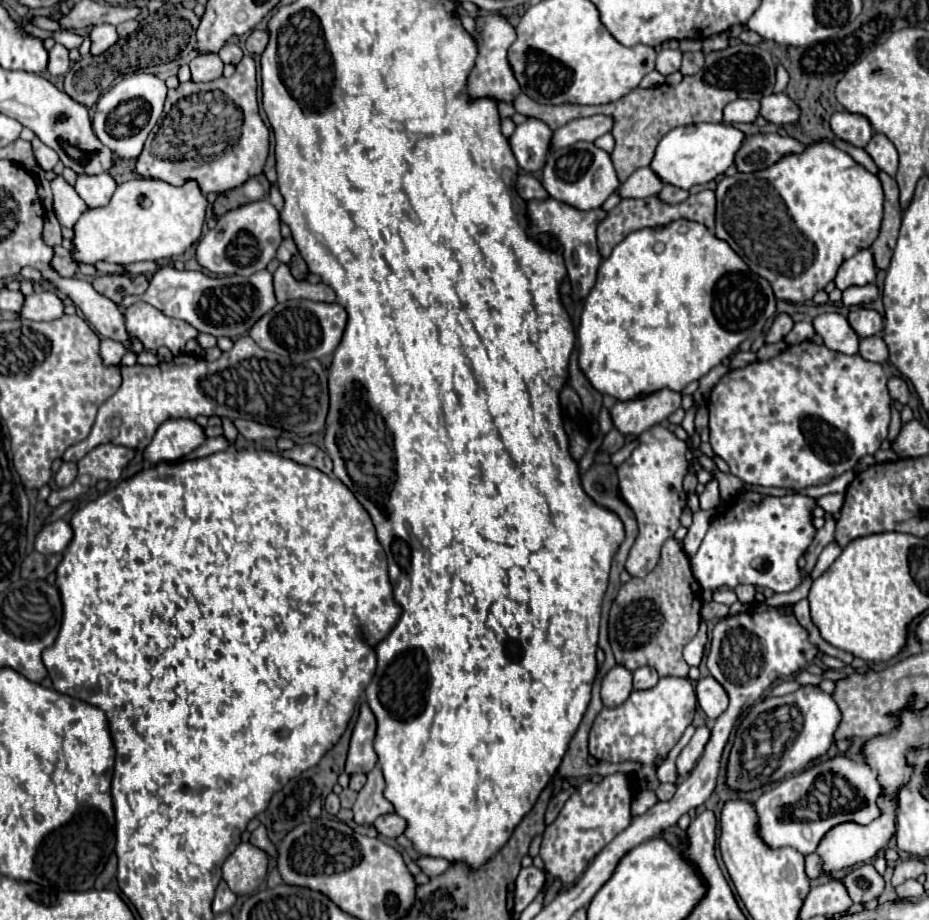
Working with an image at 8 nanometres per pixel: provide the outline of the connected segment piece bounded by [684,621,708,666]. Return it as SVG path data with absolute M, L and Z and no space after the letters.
M701 621L698 634L684 648L684 660L690 666L698 666L701 663L707 641L707 621Z

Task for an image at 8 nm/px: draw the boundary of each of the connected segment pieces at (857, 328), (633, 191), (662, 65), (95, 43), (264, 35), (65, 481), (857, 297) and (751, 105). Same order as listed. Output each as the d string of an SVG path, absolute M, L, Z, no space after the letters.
M868 308L852 310L848 314L848 322L860 338L874 336L882 330L882 316L876 310L868 310Z
M638 168L626 182L620 184L616 194L620 198L648 198L662 190L660 178L650 168Z
M660 50L658 58L656 58L656 70L664 76L680 70L680 62L682 62L682 52L680 50Z
M98 24L98 26L92 26L90 40L92 40L92 50L90 52L94 56L98 56L118 40L118 32L112 24Z
M254 30L248 40L246 40L246 48L252 52L252 54L262 54L266 44L268 44L268 38L270 38L270 32L268 30Z
M64 462L62 468L54 476L54 482L56 482L58 488L66 488L74 482L74 478L76 478L76 464L74 462Z
M874 284L866 286L852 286L842 292L842 302L844 306L864 306L870 304L878 298L878 288Z
M734 100L724 108L724 122L726 124L754 122L758 116L760 116L760 102L758 100Z

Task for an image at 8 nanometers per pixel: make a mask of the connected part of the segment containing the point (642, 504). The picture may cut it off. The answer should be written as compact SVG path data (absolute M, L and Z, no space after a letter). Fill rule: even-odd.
M654 426L640 434L638 448L634 448L630 458L618 466L618 494L632 508L638 522L638 536L626 560L630 576L644 578L654 570L660 558L660 548L680 526L680 516L686 508L686 492L682 490L682 480L688 472L686 450L688 444L678 440L674 432L666 426Z

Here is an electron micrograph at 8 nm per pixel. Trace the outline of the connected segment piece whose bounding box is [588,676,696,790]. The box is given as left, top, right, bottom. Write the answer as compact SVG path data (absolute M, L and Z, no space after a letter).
M660 678L654 688L648 690L634 690L628 700L616 708L604 708L590 730L590 756L598 762L626 762L636 760L642 762L640 780L642 788L654 790L660 782L656 778L654 758L668 754L678 740L682 738L684 730L690 726L696 712L696 692L688 678Z

